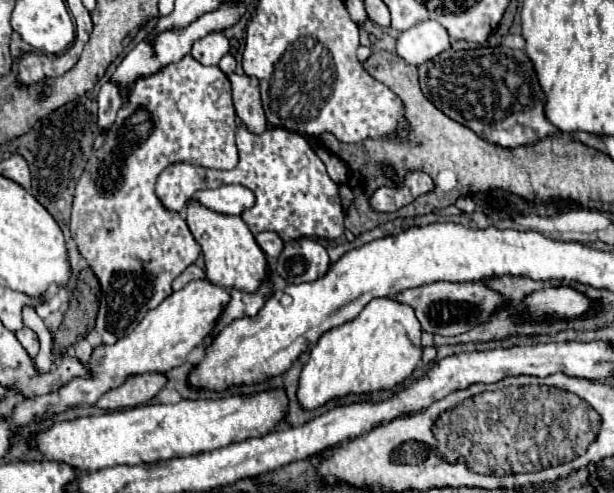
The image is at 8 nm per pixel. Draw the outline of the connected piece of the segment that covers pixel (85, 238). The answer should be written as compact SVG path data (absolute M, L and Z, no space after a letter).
M186 55L180 61L166 65L160 73L134 83L130 105L118 111L114 125L106 133L104 145L88 157L86 169L74 191L70 231L80 255L96 273L102 287L96 331L106 345L126 337L142 321L146 311L160 305L172 293L172 281L192 265L202 251L180 213L168 211L158 201L154 193L156 177L168 165L178 161L210 169L234 169L238 165L234 133L236 111L228 77L218 67L206 67L192 55Z

